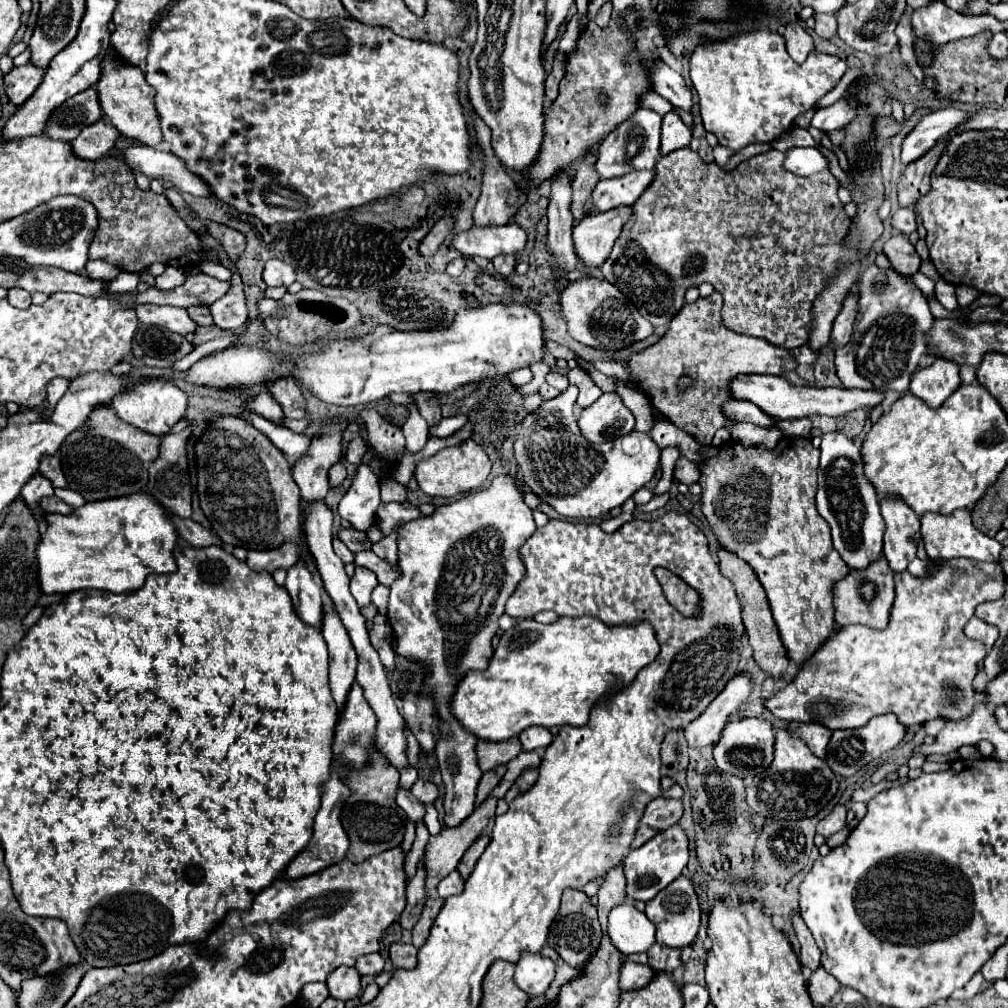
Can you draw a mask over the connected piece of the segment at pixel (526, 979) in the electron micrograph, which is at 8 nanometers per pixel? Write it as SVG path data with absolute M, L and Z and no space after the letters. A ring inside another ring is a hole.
M524 953L516 963L514 981L530 997L544 995L554 981L554 961L542 957L540 953Z

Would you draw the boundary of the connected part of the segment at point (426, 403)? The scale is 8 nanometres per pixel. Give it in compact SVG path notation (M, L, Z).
M420 393L414 399L416 399L416 407L418 407L420 415L426 419L428 427L438 425L442 415L440 415L440 403L438 403L436 395L432 395L432 393Z

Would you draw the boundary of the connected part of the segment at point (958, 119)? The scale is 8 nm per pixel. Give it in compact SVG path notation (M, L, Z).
M944 107L924 115L902 143L902 163L908 165L920 159L928 149L942 141L942 137L948 137L954 129L968 121L968 117L970 117L968 111L956 107Z

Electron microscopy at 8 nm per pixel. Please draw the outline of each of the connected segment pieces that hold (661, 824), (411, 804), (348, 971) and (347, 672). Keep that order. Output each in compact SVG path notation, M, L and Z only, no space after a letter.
M658 797L658 799L654 799L654 801L648 803L648 807L646 807L644 817L642 817L640 823L650 825L656 831L664 831L670 825L678 823L680 817L682 817L682 813L684 813L684 807L682 807L680 799Z
M398 787L398 793L396 793L396 803L406 811L408 819L412 819L414 823L424 819L424 803L420 803L408 789L404 787Z
M338 967L328 975L328 989L334 999L354 999L360 993L360 973L354 967Z
M326 613L322 635L330 651L330 691L338 705L338 715L344 709L348 691L356 679L356 651L348 639L346 627L340 623L338 613Z

